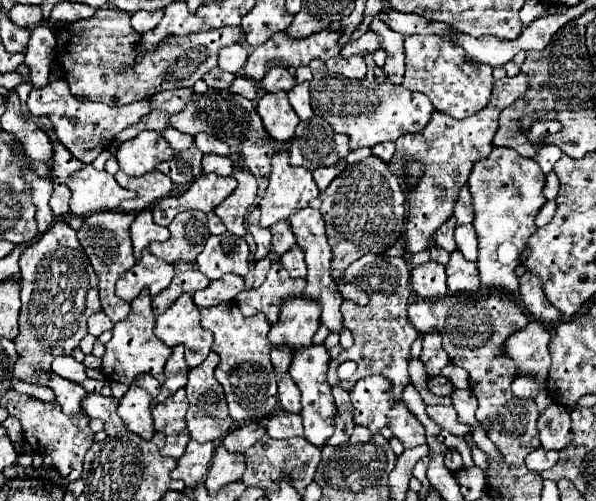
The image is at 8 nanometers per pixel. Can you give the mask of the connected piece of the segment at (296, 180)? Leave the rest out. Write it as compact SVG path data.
M277 151L273 155L273 171L269 177L269 187L265 197L259 203L259 211L261 211L261 227L271 227L279 221L287 221L295 211L303 209L309 205L311 199L315 199L319 195L317 183L311 177L311 171L303 169L303 167L293 167L289 163L289 153L287 151Z

